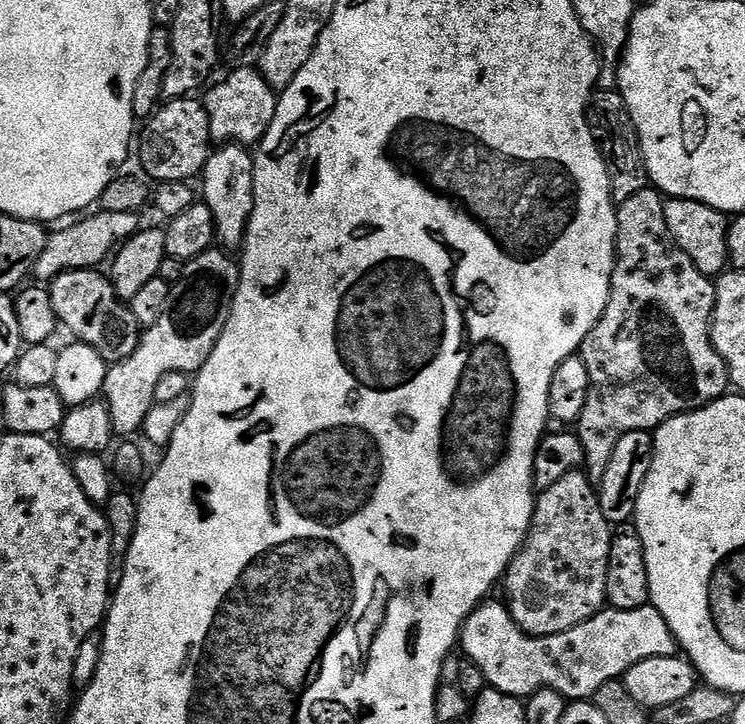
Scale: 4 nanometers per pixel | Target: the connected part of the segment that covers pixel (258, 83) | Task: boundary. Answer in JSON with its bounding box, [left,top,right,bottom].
[202,66,278,146]

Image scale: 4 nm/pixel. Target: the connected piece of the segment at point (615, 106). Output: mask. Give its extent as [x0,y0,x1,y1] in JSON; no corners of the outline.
[588,90,650,205]

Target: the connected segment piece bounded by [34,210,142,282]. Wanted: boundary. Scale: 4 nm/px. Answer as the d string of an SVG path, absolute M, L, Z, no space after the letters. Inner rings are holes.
M100 210L97 211L97 213L97 216L85 215L83 218L80 218L85 218L85 220L77 219L75 222L72 222L77 222L77 224L72 224L69 226L69 228L62 229L61 232L53 231L51 235L49 235L46 246L42 250L42 254L38 258L38 262L36 263L36 267L34 269L35 279L40 279L37 281L50 282L58 274L69 272L75 268L95 269L97 266L100 266L100 263L102 263L104 259L105 263L105 261L107 261L109 257L113 255L114 250L119 248L125 240L128 240L130 237L132 237L132 235L138 231L142 224L142 221L139 220L141 217L135 212L112 213Z

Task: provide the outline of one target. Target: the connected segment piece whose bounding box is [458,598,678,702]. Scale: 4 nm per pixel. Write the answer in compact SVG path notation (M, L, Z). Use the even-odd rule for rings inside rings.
M489 598L472 611L470 618L466 618L464 628L460 631L458 648L474 666L478 666L484 675L487 687L497 688L502 694L510 694L527 698L538 690L549 688L558 690L569 702L584 702L595 697L598 686L611 680L624 677L626 670L646 658L662 658L677 655L678 645L670 626L666 626L666 618L658 614L654 607L639 608L638 610L618 610L605 607L594 618L566 630L562 634L553 636L530 637L514 622L508 612L507 603Z

